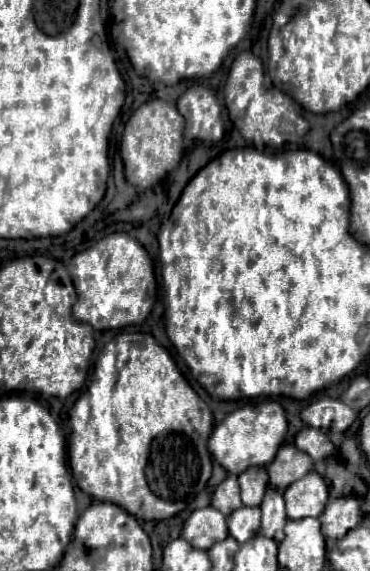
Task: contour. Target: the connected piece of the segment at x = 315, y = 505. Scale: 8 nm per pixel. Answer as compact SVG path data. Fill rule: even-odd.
M317 471L307 473L303 479L291 483L285 491L289 519L319 517L325 503L327 503L327 483Z

